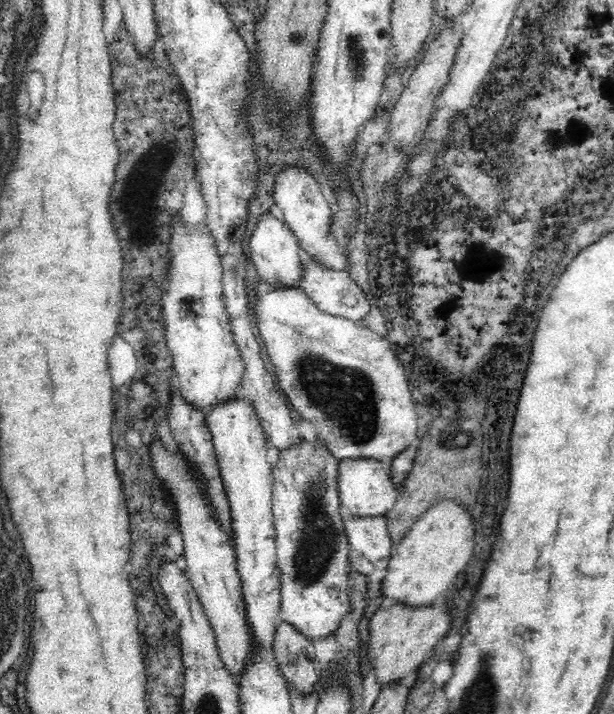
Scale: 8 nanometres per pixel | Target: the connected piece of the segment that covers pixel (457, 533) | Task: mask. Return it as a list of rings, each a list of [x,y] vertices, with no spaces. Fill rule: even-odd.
[[[450,498],[440,499],[430,507],[394,547],[381,583],[384,599],[412,605],[437,601],[449,594],[454,578],[471,564],[475,524],[470,508]]]

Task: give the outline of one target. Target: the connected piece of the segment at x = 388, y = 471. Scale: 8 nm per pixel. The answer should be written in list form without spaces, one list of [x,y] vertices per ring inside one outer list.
[[[408,446],[394,458],[390,466],[370,459],[341,460],[337,489],[343,513],[351,519],[384,517],[388,514],[394,508],[400,485],[410,474],[417,454],[418,447]]]

